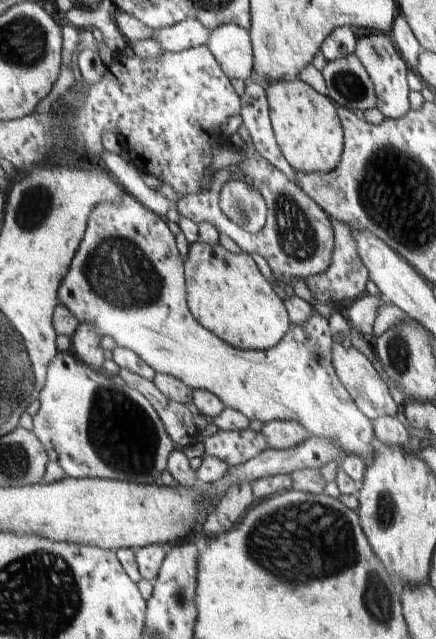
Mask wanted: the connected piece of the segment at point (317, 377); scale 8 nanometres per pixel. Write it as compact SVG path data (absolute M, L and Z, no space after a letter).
M102 151L102 159L107 165L107 169L111 175L119 181L119 184L125 191L121 203L103 202L95 207L94 212L91 212L88 226L83 236L83 241L80 243L79 249L75 254L74 261L71 264L70 271L62 281L62 286L58 289L59 301L66 305L81 322L89 322L95 324L102 335L110 335L115 339L119 346L129 347L134 349L149 365L152 365L158 372L168 373L182 379L189 387L195 390L206 389L211 390L211 393L218 395L225 403L227 408L233 408L244 413L250 420L258 419L263 424L277 421L277 420L297 420L303 424L303 427L308 429L311 435L323 436L326 438L338 441L345 449L346 455L357 454L364 457L367 464L373 461L376 456L376 451L380 450L385 445L380 439L376 438L374 424L372 421L359 409L358 404L355 403L350 391L347 391L342 380L339 379L337 371L334 366L334 342L329 321L318 313L316 310L314 314L301 325L293 324L290 330L285 334L285 337L277 345L270 347L268 350L247 350L239 347L233 347L230 343L223 341L214 332L209 331L195 319L193 312L188 304L188 287L186 282L186 260L180 249L178 248L178 241L173 231L169 229L166 223L165 216L167 211L174 206L174 204L163 194L157 190L149 189L147 183L141 179L139 169L133 164L129 163L121 154L113 154L109 151Z

